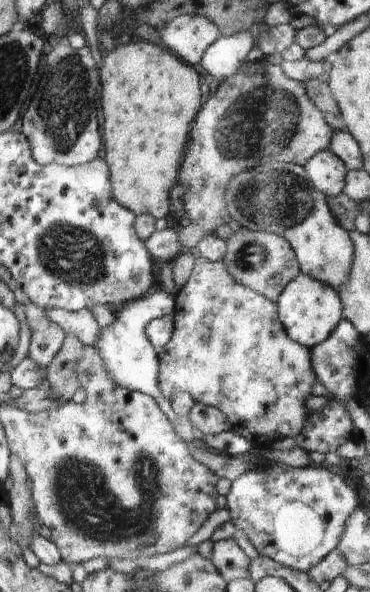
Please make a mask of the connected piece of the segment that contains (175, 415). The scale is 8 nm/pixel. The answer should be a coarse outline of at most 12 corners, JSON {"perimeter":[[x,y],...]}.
{"perimeter":[[164,291],[113,309],[96,352],[122,388],[156,400],[192,447],[184,412],[160,392],[159,356],[146,336],[175,309]]}

